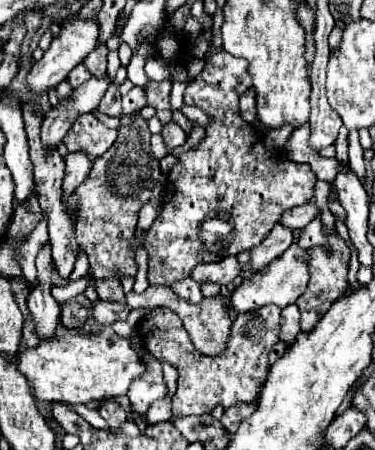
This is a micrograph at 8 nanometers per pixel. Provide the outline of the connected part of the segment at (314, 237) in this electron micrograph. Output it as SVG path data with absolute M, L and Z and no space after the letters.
M317 218L315 222L311 222L299 236L299 242L297 242L301 248L313 248L313 246L319 246L327 252L331 252L329 244L327 244L327 238L323 234L323 226L321 226L321 220Z

